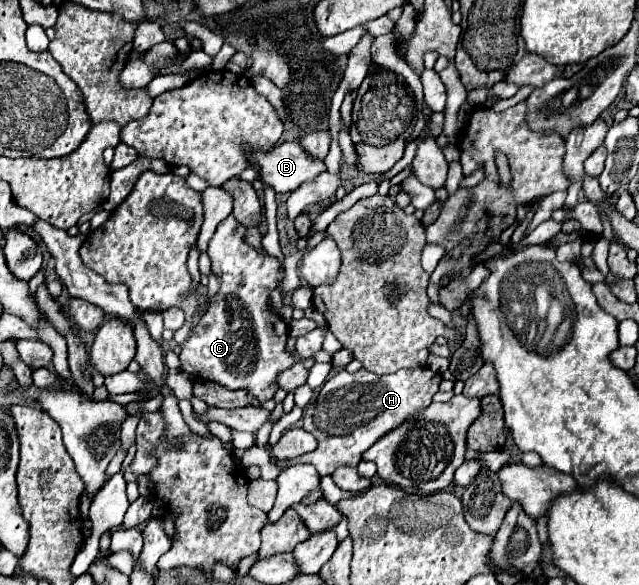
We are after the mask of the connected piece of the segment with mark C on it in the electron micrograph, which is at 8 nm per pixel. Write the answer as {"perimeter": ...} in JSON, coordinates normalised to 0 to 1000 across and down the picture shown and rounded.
{"perimeter":[[[365,368],[340,385],[324,432],[333,446],[330,463],[343,474],[346,494],[330,511],[327,528],[296,569],[283,597],[283,631],[302,648],[333,651],[355,665],[383,665],[405,685],[424,682],[433,668],[430,644],[469,614],[488,612],[502,597],[505,569],[493,562],[465,578],[460,607],[446,597],[446,552],[418,521],[424,497],[433,491],[437,446],[405,436],[380,409],[383,388]]]}

